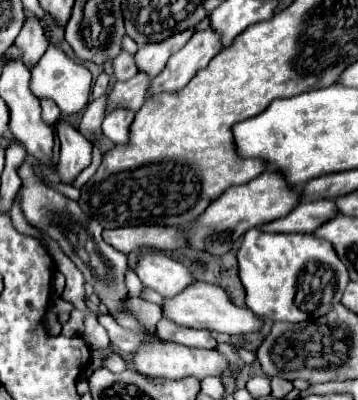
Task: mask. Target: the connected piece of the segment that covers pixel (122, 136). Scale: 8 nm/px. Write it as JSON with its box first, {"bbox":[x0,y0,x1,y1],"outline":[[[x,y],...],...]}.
{"bbox":[102,108,134,144],"outline":[[[118,108],[118,110],[110,112],[102,122],[104,136],[108,136],[114,144],[128,144],[132,118],[134,118],[134,112],[124,110],[124,108]]]}

